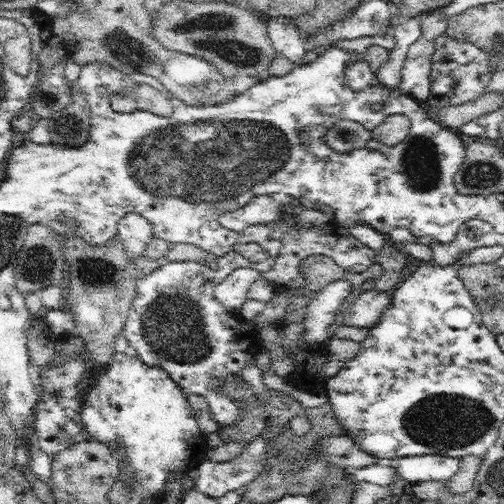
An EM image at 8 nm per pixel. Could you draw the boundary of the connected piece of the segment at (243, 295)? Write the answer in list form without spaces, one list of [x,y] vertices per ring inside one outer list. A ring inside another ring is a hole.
[[[243,267],[234,270],[220,285],[216,286],[216,299],[228,311],[240,312],[242,305],[247,300],[248,288],[260,276],[260,272],[252,267]]]

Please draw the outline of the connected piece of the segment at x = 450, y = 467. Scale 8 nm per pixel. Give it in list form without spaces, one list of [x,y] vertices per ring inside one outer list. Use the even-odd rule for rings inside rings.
[[[423,454],[391,458],[388,462],[400,477],[415,483],[420,481],[446,481],[460,467],[460,458],[439,454]]]

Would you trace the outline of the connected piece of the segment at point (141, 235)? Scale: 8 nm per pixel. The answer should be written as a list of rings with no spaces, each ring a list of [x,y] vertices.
[[[128,212],[118,222],[117,235],[128,256],[138,259],[144,255],[146,244],[153,236],[152,225],[147,218]]]

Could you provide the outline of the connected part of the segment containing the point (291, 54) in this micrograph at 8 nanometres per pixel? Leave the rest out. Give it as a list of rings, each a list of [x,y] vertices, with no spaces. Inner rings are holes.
[[[271,17],[267,22],[267,31],[276,52],[282,52],[295,65],[303,62],[307,46],[301,38],[301,30],[294,25],[294,19]]]

